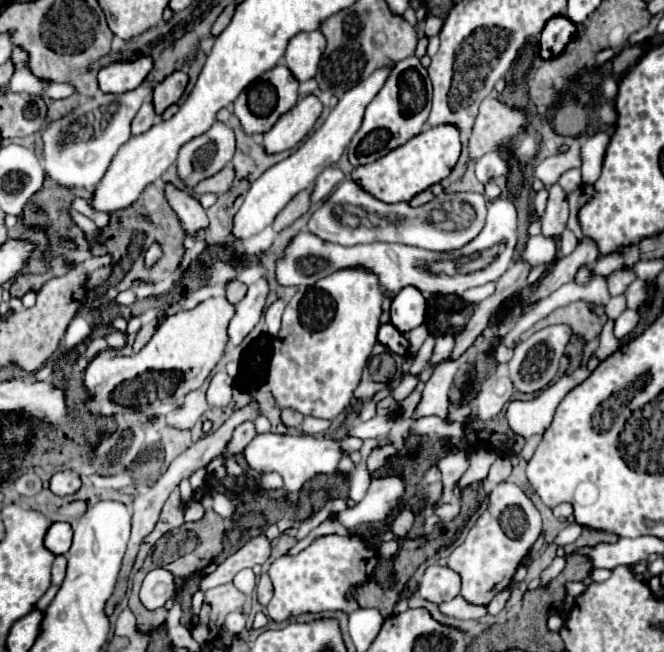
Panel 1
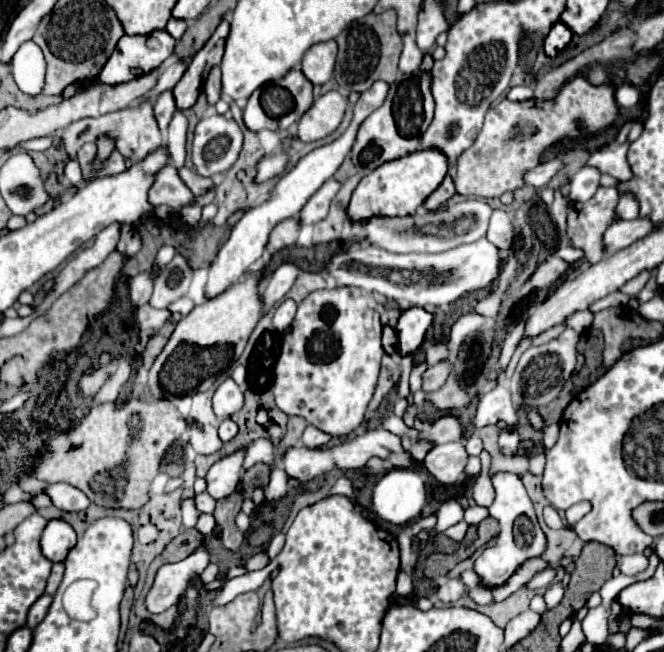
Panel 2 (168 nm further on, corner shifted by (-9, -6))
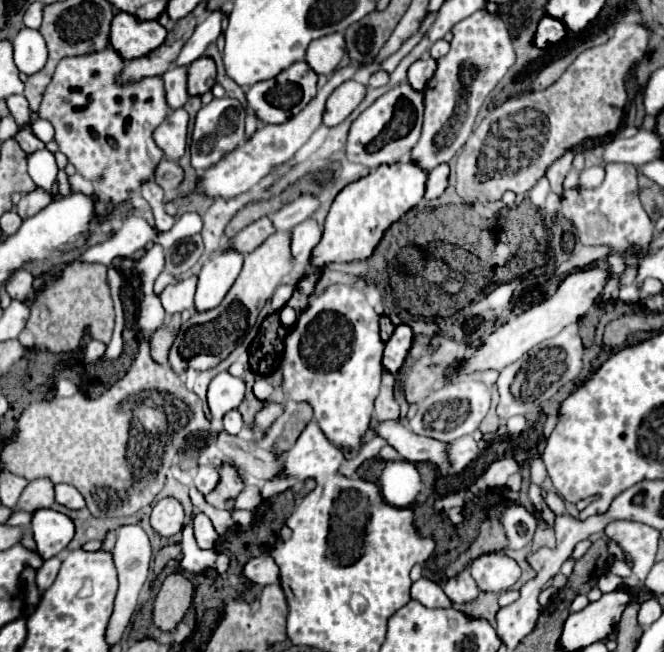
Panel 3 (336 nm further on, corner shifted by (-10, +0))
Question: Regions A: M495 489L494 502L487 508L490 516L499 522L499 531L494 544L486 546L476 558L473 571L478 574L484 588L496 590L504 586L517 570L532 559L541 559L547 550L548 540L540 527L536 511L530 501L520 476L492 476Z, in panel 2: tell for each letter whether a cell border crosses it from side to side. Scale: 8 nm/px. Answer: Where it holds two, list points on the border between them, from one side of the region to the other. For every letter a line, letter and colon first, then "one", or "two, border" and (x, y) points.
A: one

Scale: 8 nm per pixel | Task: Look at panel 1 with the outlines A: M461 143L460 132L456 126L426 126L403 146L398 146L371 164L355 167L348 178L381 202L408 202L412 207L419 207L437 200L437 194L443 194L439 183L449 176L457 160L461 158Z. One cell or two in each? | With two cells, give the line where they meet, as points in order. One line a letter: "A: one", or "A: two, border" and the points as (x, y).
A: two, border (438, 183), (423, 189), (408, 202)

